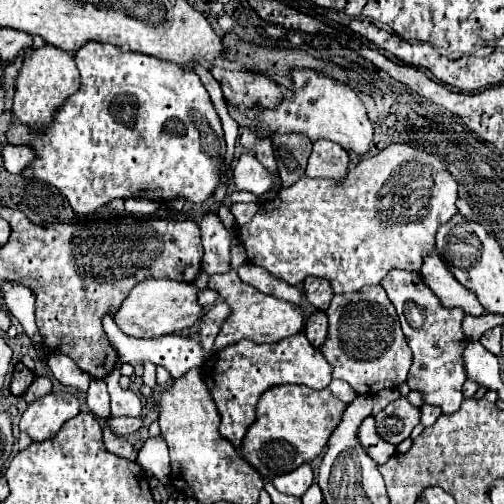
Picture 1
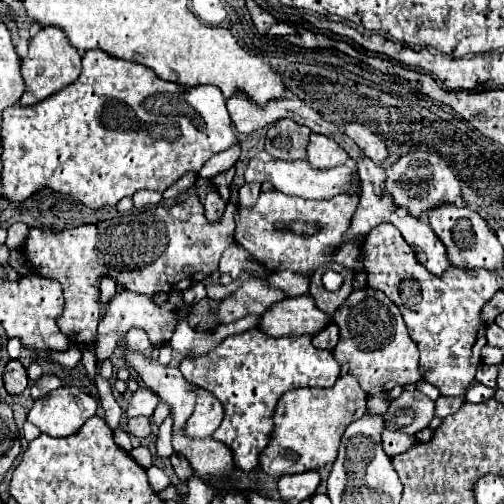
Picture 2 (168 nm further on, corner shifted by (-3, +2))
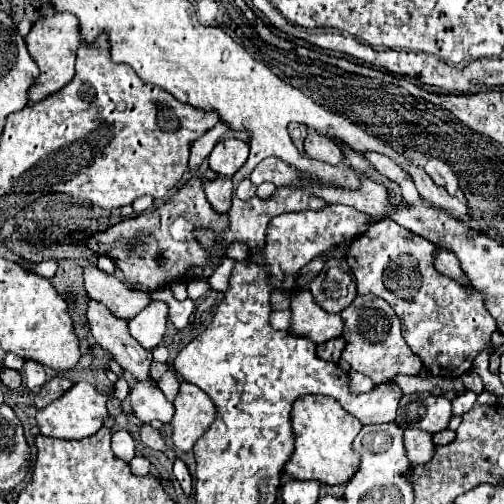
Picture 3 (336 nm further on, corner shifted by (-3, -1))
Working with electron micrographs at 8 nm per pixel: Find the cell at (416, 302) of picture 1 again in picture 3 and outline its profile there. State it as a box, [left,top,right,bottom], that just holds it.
[346,219,496,377]

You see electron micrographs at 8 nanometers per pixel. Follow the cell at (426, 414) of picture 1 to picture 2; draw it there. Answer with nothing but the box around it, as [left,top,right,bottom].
[434,396,464,418]

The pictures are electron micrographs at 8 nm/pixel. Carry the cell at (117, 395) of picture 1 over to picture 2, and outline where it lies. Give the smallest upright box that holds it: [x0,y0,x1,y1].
[126,388,158,416]

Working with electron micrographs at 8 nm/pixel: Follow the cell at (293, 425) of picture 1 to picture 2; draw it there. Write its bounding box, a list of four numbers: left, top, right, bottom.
[260,374,366,476]

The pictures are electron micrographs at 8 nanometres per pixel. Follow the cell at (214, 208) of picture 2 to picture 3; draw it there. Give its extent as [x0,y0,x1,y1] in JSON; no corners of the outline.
[206,177,232,213]

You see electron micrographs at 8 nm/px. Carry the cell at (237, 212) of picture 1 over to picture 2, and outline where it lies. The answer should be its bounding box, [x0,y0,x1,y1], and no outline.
[238,182,260,208]

